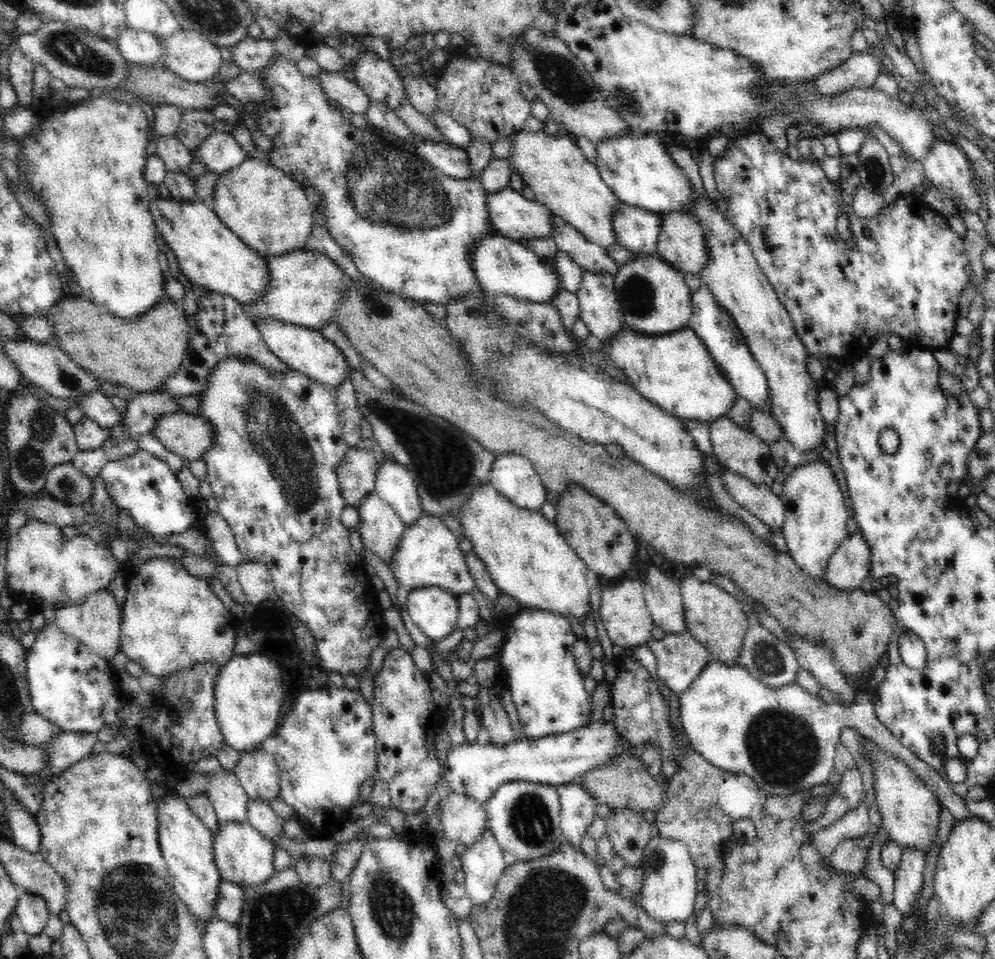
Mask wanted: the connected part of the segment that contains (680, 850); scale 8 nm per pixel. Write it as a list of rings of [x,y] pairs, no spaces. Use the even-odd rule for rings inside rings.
[[[660,835],[651,836],[645,848],[640,867],[643,872],[641,907],[656,923],[676,921],[685,923],[695,910],[696,867],[682,842],[675,842]]]

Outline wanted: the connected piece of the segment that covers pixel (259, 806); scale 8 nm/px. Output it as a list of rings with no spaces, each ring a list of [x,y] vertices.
[[[262,799],[248,800],[248,822],[252,827],[262,833],[265,839],[273,842],[277,839],[284,829],[282,829],[282,818],[278,816],[268,802]]]

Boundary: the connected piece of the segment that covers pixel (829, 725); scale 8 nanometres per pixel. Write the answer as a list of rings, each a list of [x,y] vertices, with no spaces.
[[[712,660],[709,663],[706,663],[706,666],[699,672],[699,675],[692,681],[692,684],[679,696],[675,698],[675,703],[678,706],[678,712],[680,712],[680,724],[682,724],[682,730],[686,733],[686,738],[690,741],[690,746],[694,749],[694,752],[701,754],[710,764],[713,764],[715,767],[722,769],[723,771],[732,773],[734,775],[746,775],[755,780],[755,783],[768,794],[773,795],[782,795],[788,796],[793,795],[794,793],[800,793],[806,791],[816,784],[824,784],[828,780],[828,776],[832,774],[834,770],[834,756],[836,756],[836,746],[840,738],[840,730],[845,726],[856,729],[861,735],[864,735],[866,738],[876,742],[880,745],[884,751],[892,753],[892,755],[898,757],[900,760],[904,760],[904,763],[910,766],[912,771],[918,774],[925,785],[930,788],[930,790],[938,797],[938,800],[941,801],[942,808],[948,808],[948,810],[953,814],[956,819],[964,820],[969,819],[973,814],[970,813],[970,810],[966,807],[965,799],[962,798],[958,793],[954,792],[951,787],[951,783],[945,779],[942,775],[938,774],[929,764],[926,764],[923,760],[920,760],[909,748],[902,746],[898,740],[894,738],[894,735],[880,722],[880,719],[875,716],[875,709],[873,706],[874,696],[866,693],[866,690],[858,690],[856,704],[853,704],[852,707],[840,707],[839,704],[826,704],[820,697],[812,695],[803,689],[798,684],[787,684],[780,688],[772,688],[768,685],[765,685],[761,680],[754,678],[750,671],[746,668],[736,665],[736,664],[726,664],[718,660]]]

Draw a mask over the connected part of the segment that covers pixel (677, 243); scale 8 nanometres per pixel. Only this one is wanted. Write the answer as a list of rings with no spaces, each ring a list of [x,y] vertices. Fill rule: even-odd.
[[[674,211],[672,213],[658,213],[658,215],[662,226],[660,226],[660,233],[658,233],[656,254],[682,274],[692,273],[702,280],[702,272],[710,260],[708,237],[706,237],[707,228],[700,225],[690,214]]]

